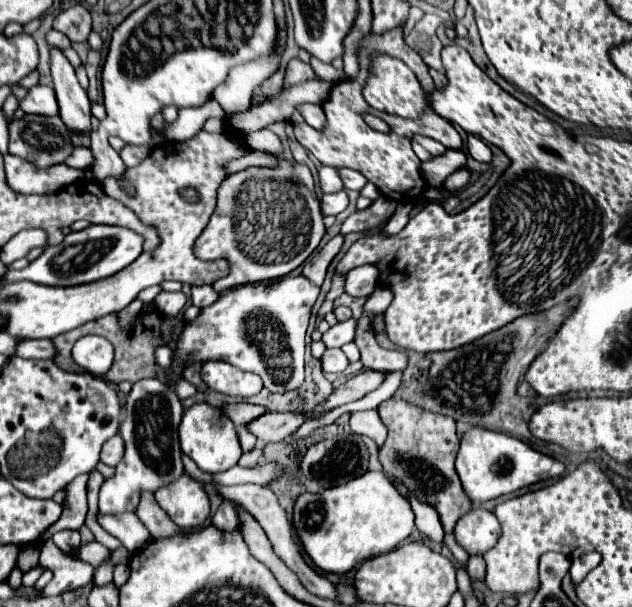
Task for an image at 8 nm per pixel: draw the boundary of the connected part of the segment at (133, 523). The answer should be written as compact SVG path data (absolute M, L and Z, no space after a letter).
M99 514L99 524L117 540L121 540L121 544L131 554L145 550L153 542L149 530L135 514L113 514L113 516Z

